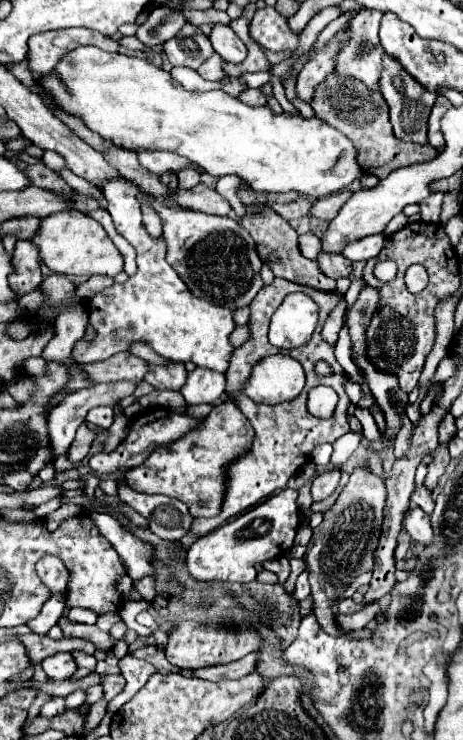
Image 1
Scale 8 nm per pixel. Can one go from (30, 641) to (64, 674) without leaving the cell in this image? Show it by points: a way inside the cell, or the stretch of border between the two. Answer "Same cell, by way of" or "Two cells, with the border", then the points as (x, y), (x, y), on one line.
Two cells, with the border (41, 664), (42, 660), (44, 660), (44, 658), (47, 658), (48, 656), (53, 656), (54, 654), (60, 652), (72, 653)

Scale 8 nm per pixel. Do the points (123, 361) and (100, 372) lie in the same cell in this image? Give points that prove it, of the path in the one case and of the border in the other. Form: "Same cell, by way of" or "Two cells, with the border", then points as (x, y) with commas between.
Same cell, by way of (100, 371)

